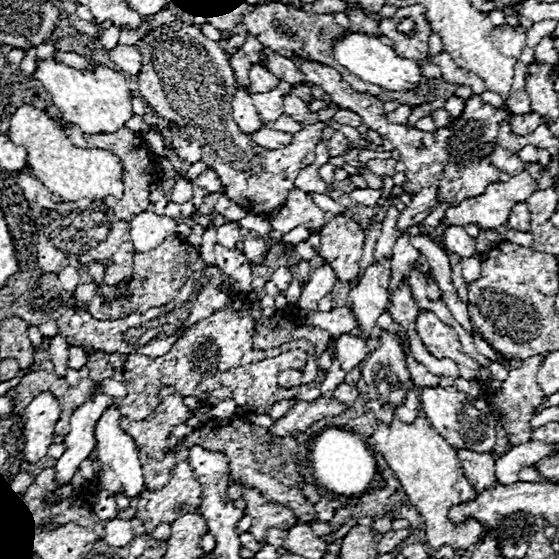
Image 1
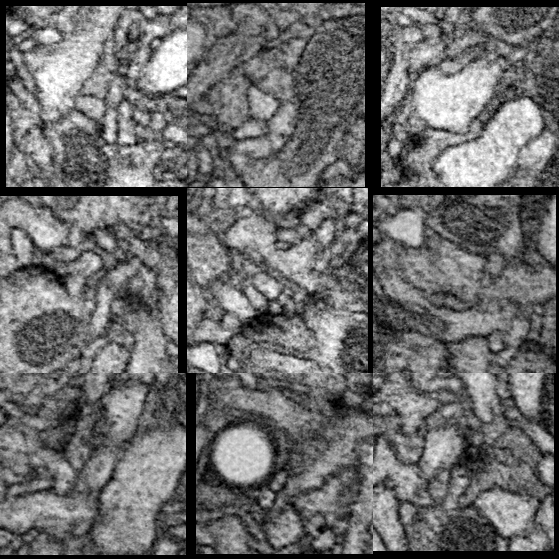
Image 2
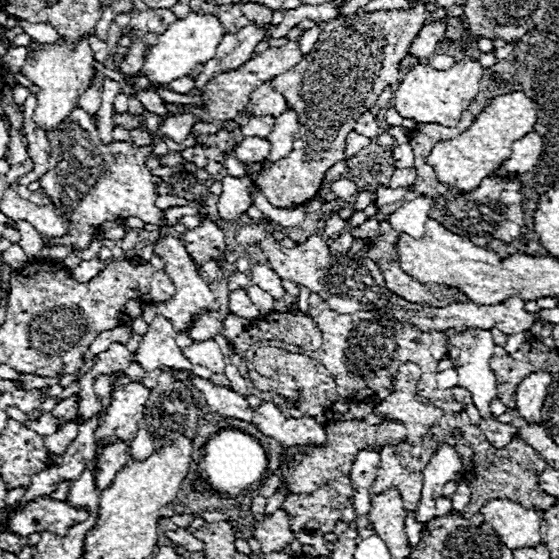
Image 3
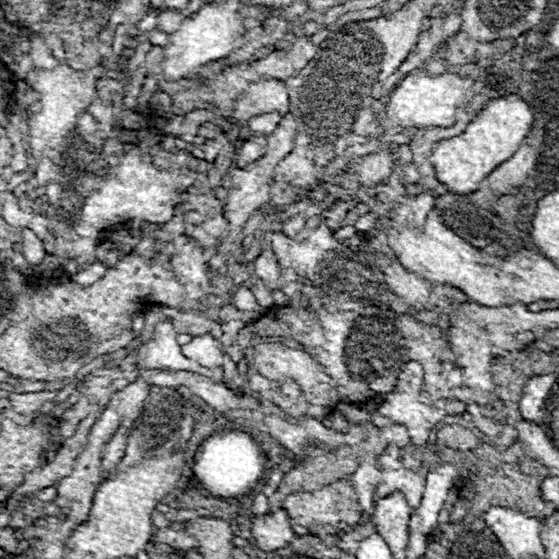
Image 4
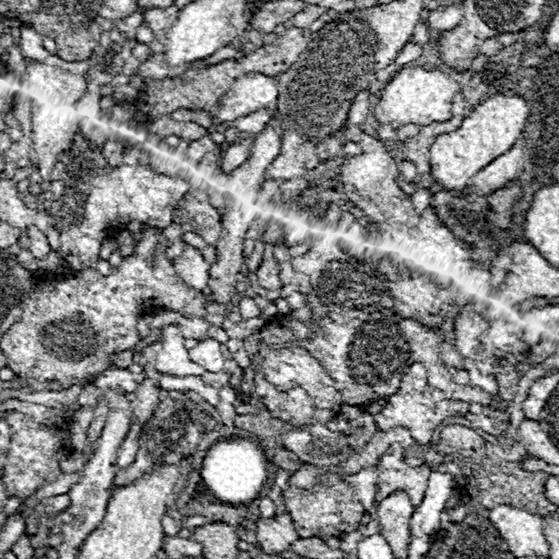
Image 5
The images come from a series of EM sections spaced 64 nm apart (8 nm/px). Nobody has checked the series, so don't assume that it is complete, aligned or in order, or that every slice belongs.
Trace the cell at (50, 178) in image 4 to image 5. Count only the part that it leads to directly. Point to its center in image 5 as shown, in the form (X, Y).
(62, 168)

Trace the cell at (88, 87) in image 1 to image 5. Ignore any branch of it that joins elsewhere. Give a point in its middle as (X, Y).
(416, 97)

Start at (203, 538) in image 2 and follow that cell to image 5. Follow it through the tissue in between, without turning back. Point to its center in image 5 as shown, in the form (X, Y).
(177, 549)

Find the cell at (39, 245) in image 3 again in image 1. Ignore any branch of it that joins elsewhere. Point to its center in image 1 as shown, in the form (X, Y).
(518, 220)

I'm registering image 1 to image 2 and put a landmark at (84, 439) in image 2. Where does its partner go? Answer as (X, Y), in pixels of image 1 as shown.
(486, 434)

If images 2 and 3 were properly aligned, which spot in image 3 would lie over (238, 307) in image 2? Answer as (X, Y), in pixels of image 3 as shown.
(243, 306)

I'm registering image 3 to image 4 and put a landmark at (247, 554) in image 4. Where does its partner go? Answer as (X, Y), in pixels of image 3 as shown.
(247, 556)

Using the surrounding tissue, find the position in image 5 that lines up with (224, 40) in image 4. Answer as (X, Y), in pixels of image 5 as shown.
(209, 38)

